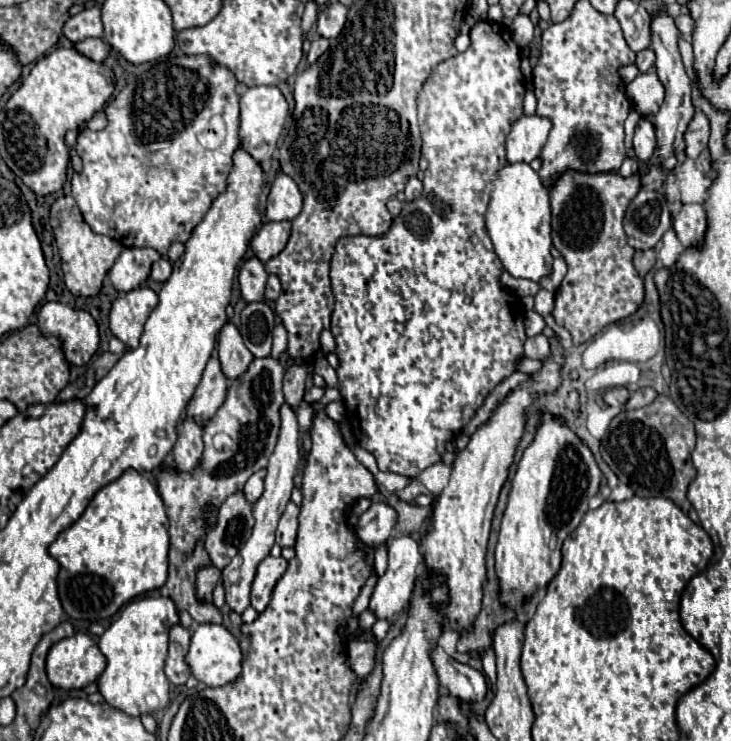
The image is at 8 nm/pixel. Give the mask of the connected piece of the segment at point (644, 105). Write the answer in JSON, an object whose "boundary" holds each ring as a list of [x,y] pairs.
{"boundary":[[[655,71],[639,73],[625,89],[627,89],[629,101],[633,103],[633,109],[639,115],[643,115],[643,117],[655,117],[657,115],[657,111],[663,103],[665,89],[659,83]]]}

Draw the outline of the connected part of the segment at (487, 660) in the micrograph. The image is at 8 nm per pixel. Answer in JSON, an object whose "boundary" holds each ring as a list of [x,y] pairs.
{"boundary":[[[487,649],[481,659],[483,659],[483,671],[487,673],[487,677],[491,681],[495,681],[495,653],[493,653],[493,649]]]}

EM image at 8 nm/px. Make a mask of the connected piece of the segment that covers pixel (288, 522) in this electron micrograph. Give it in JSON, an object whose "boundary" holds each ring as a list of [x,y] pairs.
{"boundary":[[[289,503],[285,513],[279,519],[279,527],[277,527],[277,543],[281,547],[293,547],[295,545],[295,537],[297,537],[297,515],[299,515],[299,507],[295,503]]]}

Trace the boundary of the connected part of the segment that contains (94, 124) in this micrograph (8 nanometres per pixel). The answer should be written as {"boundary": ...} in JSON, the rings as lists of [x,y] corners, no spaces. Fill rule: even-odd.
{"boundary":[[[104,111],[101,113],[96,113],[90,120],[83,123],[80,127],[80,130],[91,129],[94,131],[98,131],[104,129],[107,125],[107,118]]]}

